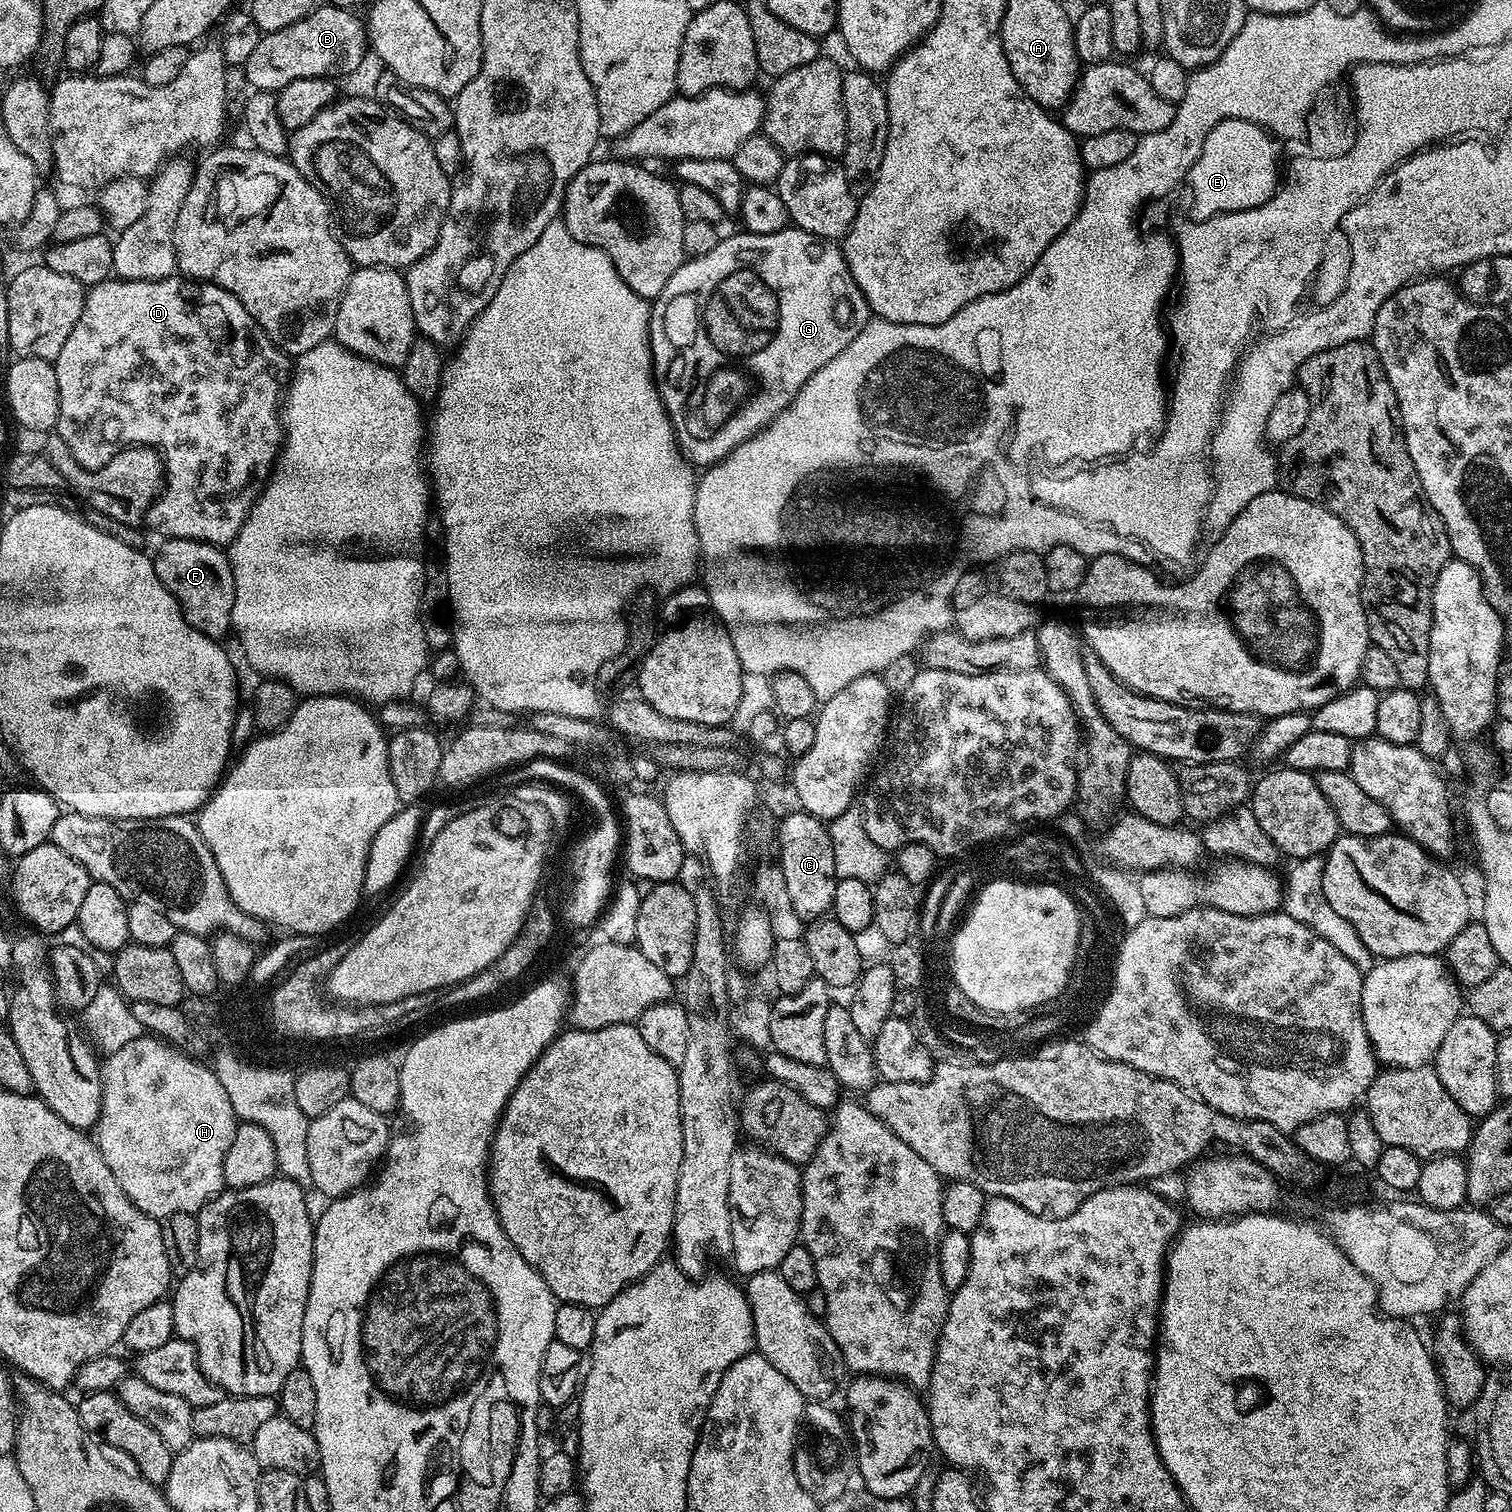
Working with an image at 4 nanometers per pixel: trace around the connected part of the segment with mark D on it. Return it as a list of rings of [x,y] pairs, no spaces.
[[[173,274],[165,280],[109,278],[87,289],[82,314],[78,322],[74,322],[70,338],[66,338],[66,343],[62,345],[62,350],[58,350],[58,358],[54,361],[60,399],[54,432],[62,438],[62,442],[66,442],[66,446],[70,446],[70,454],[74,454],[74,458],[83,468],[106,466],[106,462],[110,462],[110,458],[117,456],[123,448],[151,446],[159,450],[164,457],[166,487],[162,495],[148,507],[147,531],[157,532],[160,538],[186,538],[228,546],[242,530],[252,505],[260,499],[264,485],[268,483],[269,475],[279,457],[282,447],[282,420],[278,415],[278,405],[282,400],[282,389],[290,376],[290,360],[286,353],[256,326],[256,320],[248,313],[240,297],[219,283],[191,284],[190,281],[179,280],[178,277],[179,275]]]

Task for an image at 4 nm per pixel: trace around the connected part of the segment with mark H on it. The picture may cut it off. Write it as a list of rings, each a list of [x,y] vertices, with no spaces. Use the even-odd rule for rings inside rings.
[[[143,1034],[137,1037],[136,1040],[128,1042],[117,1052],[108,1052],[106,1058],[108,1061],[103,1061],[100,1070],[100,1117],[96,1120],[94,1125],[94,1139],[97,1148],[100,1149],[102,1158],[106,1162],[106,1166],[110,1166],[110,1174],[114,1174],[114,1178],[118,1178],[118,1186],[122,1186],[122,1190],[132,1199],[134,1206],[138,1206],[138,1210],[142,1210],[146,1214],[157,1218],[166,1218],[170,1214],[178,1214],[179,1212],[190,1212],[193,1214],[199,1213],[200,1209],[212,1199],[213,1196],[220,1195],[221,1192],[225,1191],[226,1185],[224,1183],[224,1175],[222,1174],[222,1162],[226,1162],[226,1150],[230,1150],[230,1142],[234,1142],[234,1130],[236,1129],[238,1123],[238,1117],[234,1106],[230,1106],[230,1098],[226,1098],[226,1090],[222,1090],[222,1082],[218,1082],[215,1071],[211,1067],[208,1068],[204,1062],[197,1062],[193,1057],[189,1056],[188,1053],[180,1051],[179,1048],[151,1035]]]

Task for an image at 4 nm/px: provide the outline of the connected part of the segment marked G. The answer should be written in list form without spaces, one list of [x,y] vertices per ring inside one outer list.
[[[795,226],[786,227],[774,234],[754,234],[740,230],[737,236],[725,235],[718,240],[714,250],[685,259],[684,265],[676,271],[674,278],[666,282],[662,294],[656,297],[650,311],[652,321],[648,323],[648,339],[652,345],[652,370],[660,390],[660,400],[672,419],[680,451],[696,466],[717,464],[727,458],[738,445],[765,428],[773,416],[777,416],[800,393],[800,387],[811,376],[822,370],[822,366],[826,366],[830,358],[838,358],[838,354],[846,350],[846,346],[850,346],[854,338],[858,338],[858,334],[868,325],[870,319],[868,303],[858,282],[850,274],[841,245]]]

